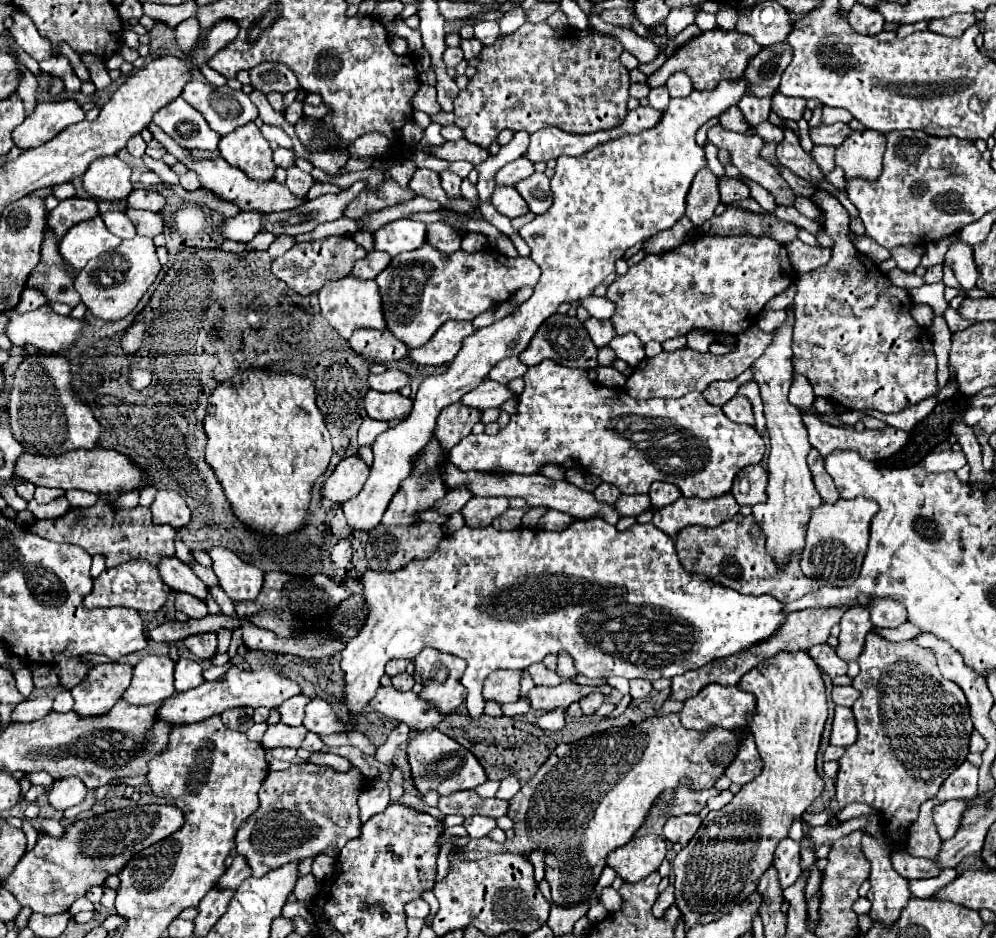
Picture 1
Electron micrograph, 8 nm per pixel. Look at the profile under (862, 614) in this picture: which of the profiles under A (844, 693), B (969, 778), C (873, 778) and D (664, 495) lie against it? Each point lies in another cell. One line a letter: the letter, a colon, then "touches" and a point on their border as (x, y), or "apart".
A: apart
B: apart
C: touches (864, 644)
D: apart

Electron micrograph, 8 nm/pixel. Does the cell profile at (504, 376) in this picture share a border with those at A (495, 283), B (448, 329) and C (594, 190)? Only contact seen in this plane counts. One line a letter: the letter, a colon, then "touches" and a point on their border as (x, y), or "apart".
A: apart
B: apart
C: touches (499, 362)

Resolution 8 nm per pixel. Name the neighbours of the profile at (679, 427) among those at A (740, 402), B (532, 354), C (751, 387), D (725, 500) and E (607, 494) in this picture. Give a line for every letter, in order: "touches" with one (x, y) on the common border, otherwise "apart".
A: touches (734, 420)
B: touches (559, 364)
C: touches (756, 430)
D: touches (706, 498)
E: touches (614, 485)

